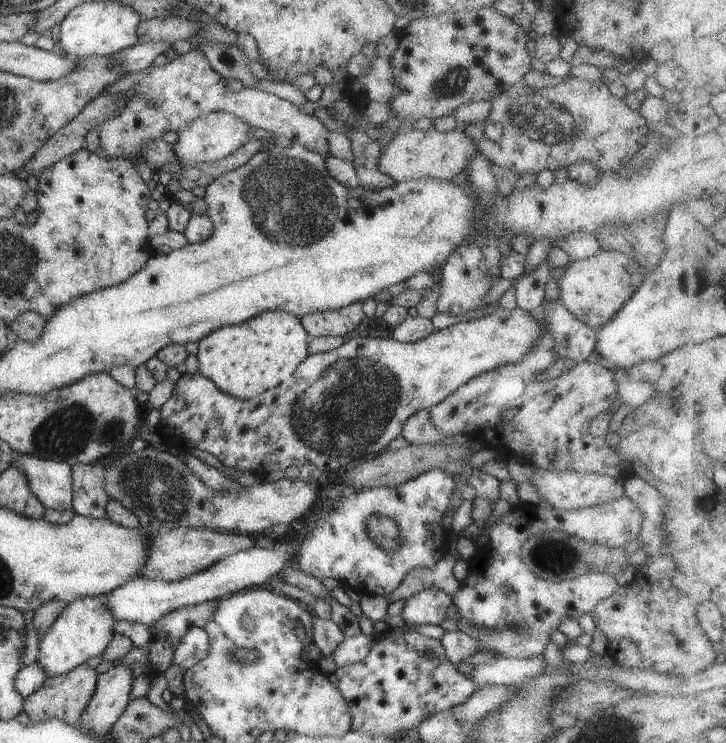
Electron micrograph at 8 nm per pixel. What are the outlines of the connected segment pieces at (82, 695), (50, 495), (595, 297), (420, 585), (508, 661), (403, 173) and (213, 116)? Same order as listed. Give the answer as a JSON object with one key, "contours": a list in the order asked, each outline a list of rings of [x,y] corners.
{"contours":[[[[85,664],[75,666],[73,670],[63,675],[47,677],[35,692],[23,698],[22,710],[33,724],[43,722],[43,720],[53,718],[53,716],[67,722],[67,724],[76,724],[79,715],[89,702],[89,697],[93,694],[96,680],[97,672],[95,669],[89,668]]],[[[29,454],[14,456],[9,466],[21,468],[29,482],[29,492],[47,509],[70,510],[71,466],[64,462],[40,459]]],[[[599,249],[593,256],[571,261],[557,281],[559,298],[571,316],[591,329],[599,329],[637,290],[644,275],[625,253]]],[[[447,552],[431,568],[412,568],[405,574],[399,586],[387,595],[389,604],[399,599],[410,598],[425,588],[441,589],[448,595],[457,592],[460,583],[455,580],[452,573],[455,561],[455,558]]],[[[543,654],[533,658],[495,657],[492,662],[473,665],[468,678],[475,684],[475,688],[489,686],[489,684],[501,684],[505,686],[519,686],[525,680],[531,680],[533,676],[541,674],[545,668]]],[[[433,128],[428,130],[399,129],[387,144],[381,146],[381,156],[378,168],[381,174],[391,176],[396,182],[401,180],[419,180],[419,178],[437,178],[437,180],[450,180],[459,173],[467,160],[477,151],[473,140],[463,131],[457,129],[451,132],[439,132]]],[[[223,111],[209,112],[181,126],[176,131],[177,139],[174,144],[171,144],[171,148],[173,148],[173,154],[183,163],[199,164],[216,161],[237,150],[248,140],[249,132],[251,127],[240,118]]]]}

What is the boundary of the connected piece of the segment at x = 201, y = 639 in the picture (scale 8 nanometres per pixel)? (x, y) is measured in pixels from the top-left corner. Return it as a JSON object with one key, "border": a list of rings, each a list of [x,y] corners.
{"border":[[[190,626],[181,635],[170,664],[175,664],[181,669],[191,668],[199,660],[203,660],[209,652],[209,640],[202,628]]]}

